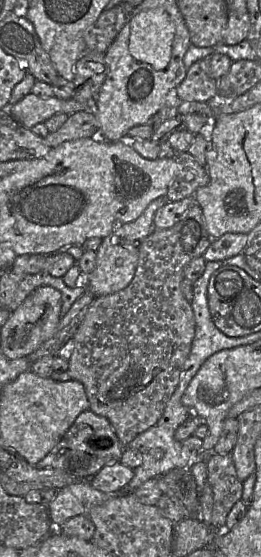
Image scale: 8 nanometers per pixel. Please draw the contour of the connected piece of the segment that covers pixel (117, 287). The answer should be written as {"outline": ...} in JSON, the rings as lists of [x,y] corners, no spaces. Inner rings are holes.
{"outline":[[[165,197],[154,200],[136,220],[118,225],[110,235],[102,239],[102,243],[96,251],[95,269],[91,274],[80,280],[81,286],[87,287],[87,290],[89,290],[95,298],[114,294],[126,288],[135,275],[139,259],[138,246],[156,229],[154,226],[155,214],[166,202]]]}

